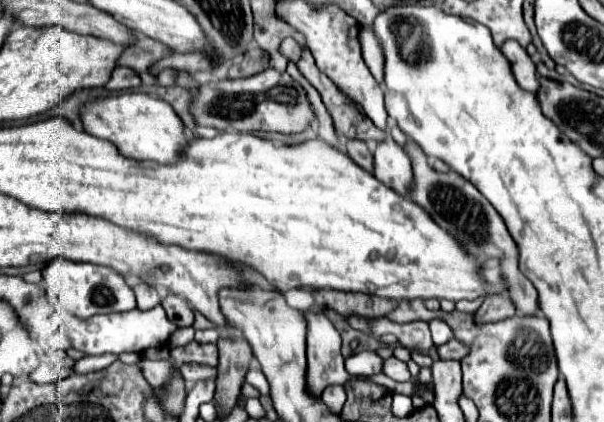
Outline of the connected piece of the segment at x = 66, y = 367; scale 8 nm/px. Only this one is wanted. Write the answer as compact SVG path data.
M53 351L41 361L41 365L29 375L29 379L35 383L53 383L69 377L73 373L73 365L75 359L71 359L65 351Z

